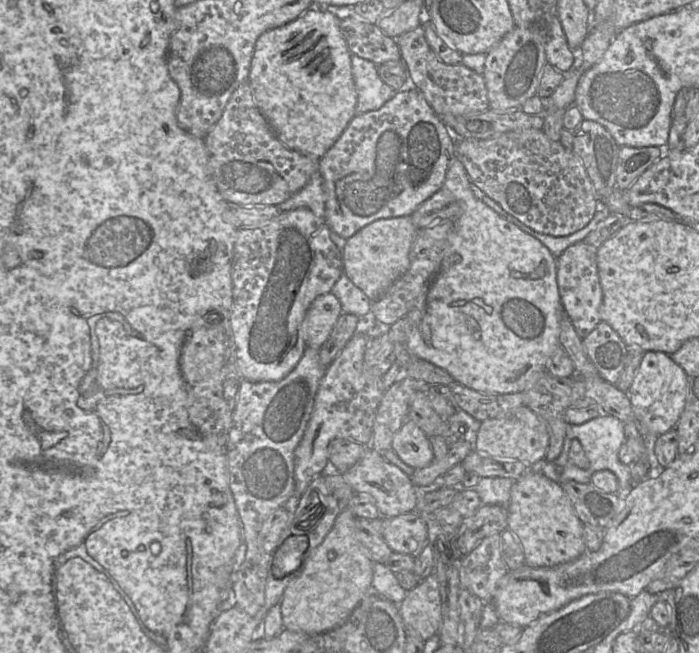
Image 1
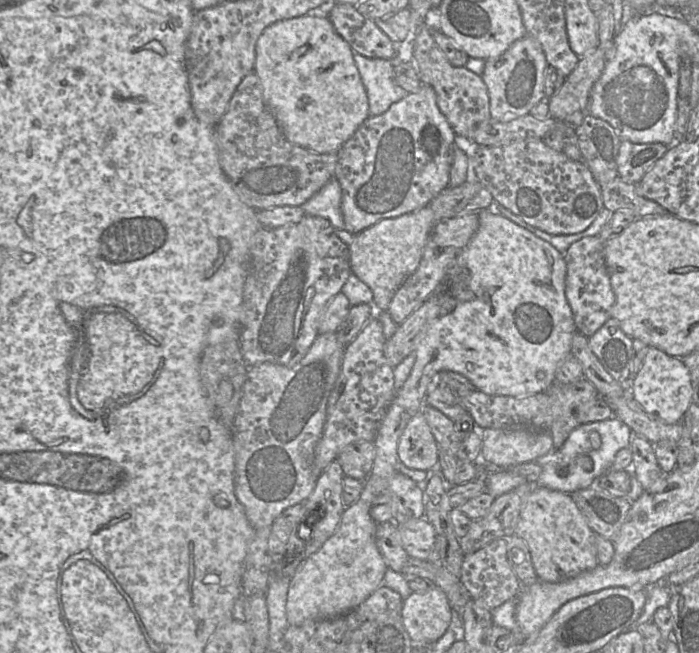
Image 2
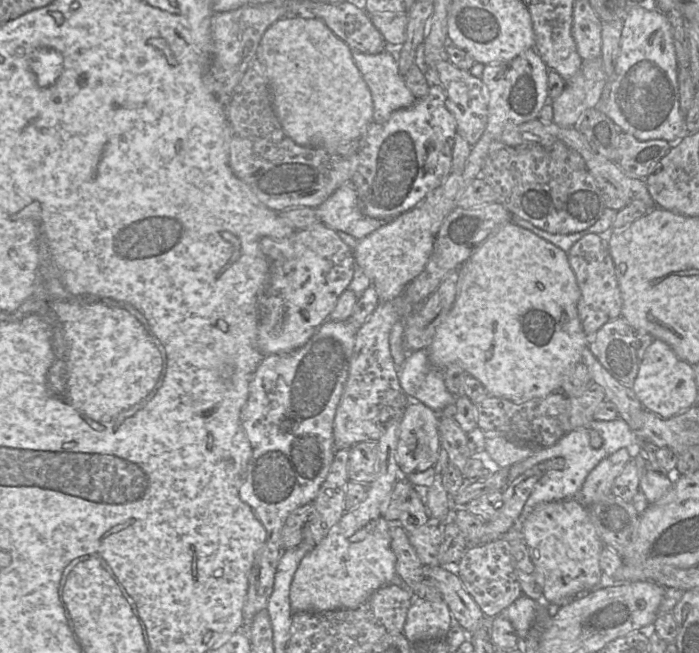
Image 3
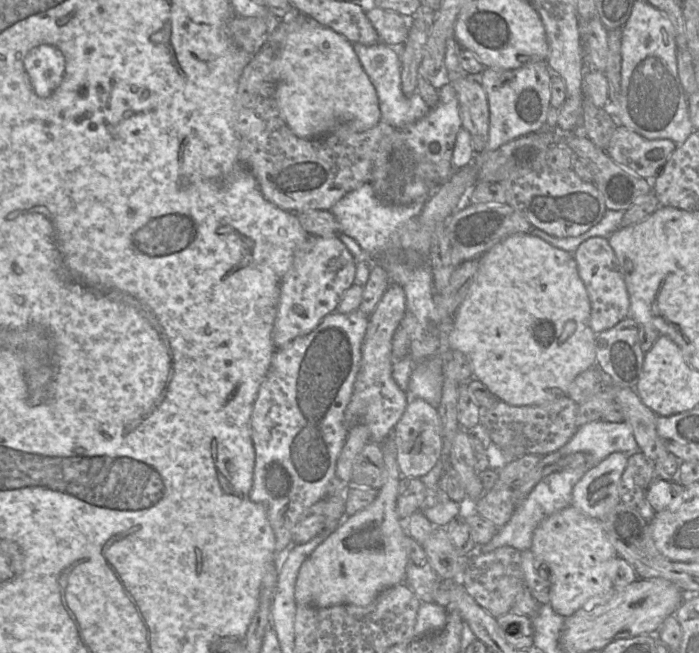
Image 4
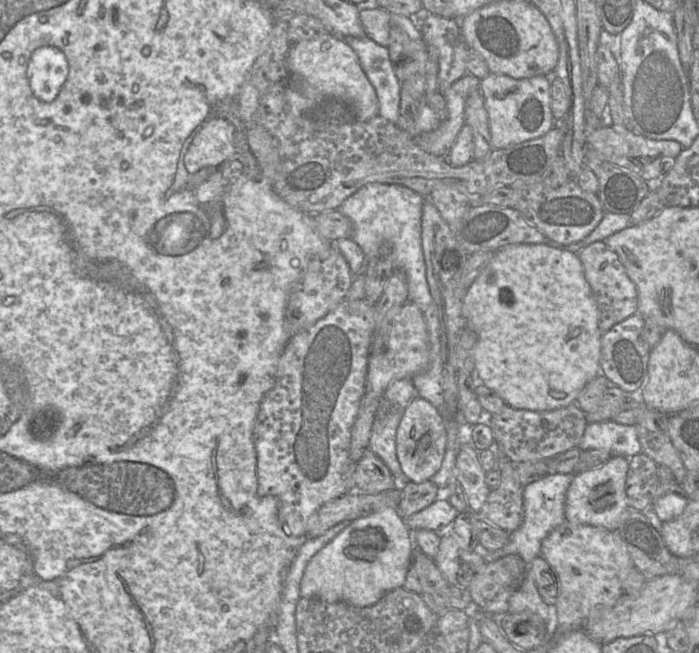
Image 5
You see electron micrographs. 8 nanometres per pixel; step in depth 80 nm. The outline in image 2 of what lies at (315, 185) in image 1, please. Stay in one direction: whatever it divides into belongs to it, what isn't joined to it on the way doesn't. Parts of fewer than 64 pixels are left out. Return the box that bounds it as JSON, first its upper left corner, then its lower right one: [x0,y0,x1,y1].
[300,178,344,230]

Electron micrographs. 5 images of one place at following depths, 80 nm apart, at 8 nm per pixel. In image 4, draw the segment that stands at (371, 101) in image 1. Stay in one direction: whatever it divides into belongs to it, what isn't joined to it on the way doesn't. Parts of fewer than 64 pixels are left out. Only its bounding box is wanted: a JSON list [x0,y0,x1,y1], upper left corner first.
[352,43,431,129]

